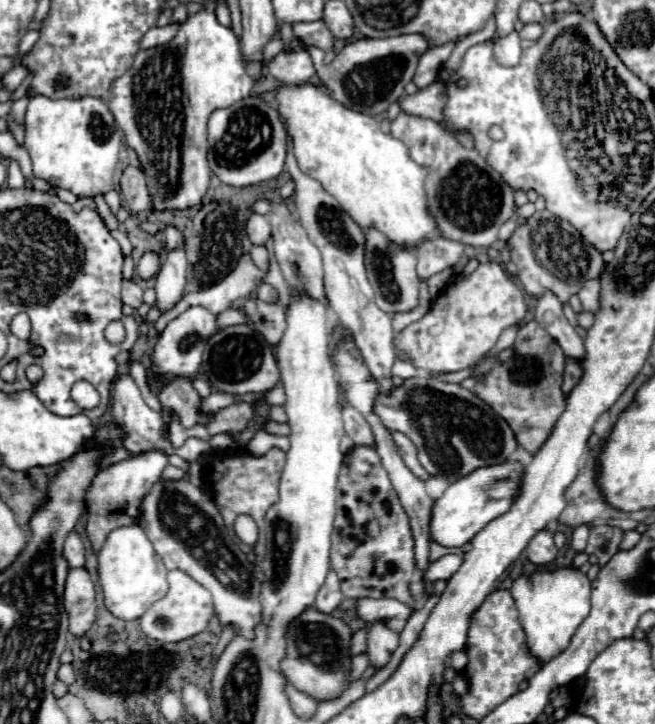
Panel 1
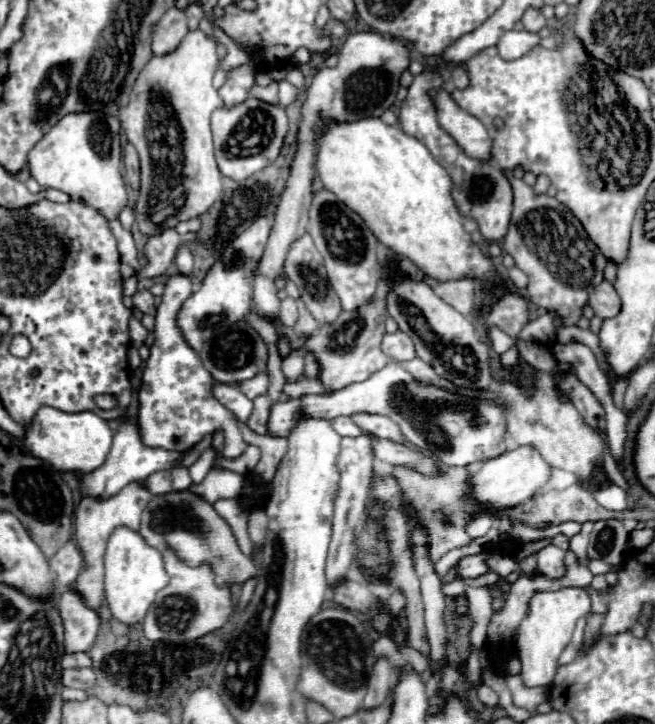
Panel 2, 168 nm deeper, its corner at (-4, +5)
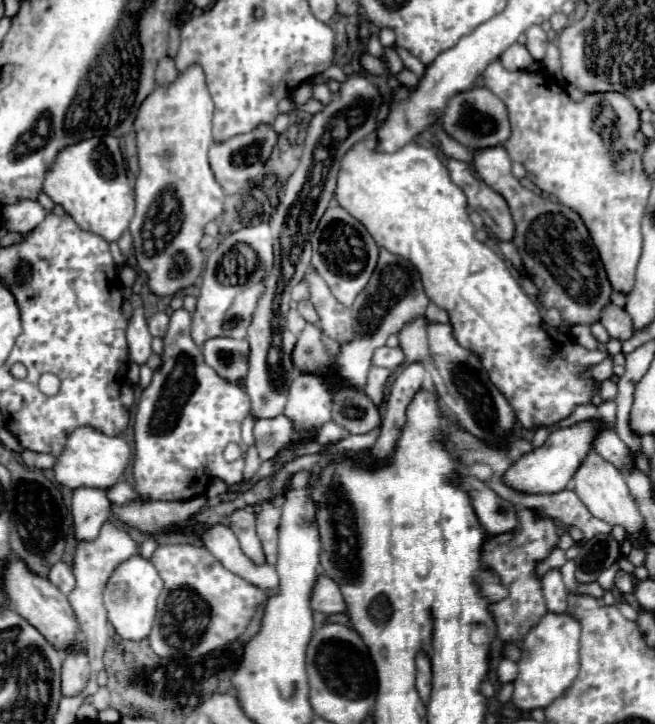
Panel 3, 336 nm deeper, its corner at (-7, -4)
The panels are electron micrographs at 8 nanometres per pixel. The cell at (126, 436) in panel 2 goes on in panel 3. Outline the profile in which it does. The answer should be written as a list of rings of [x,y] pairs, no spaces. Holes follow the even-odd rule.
[[[78,487],[72,497],[72,517],[78,541],[90,541],[100,533],[102,523],[112,517],[108,489]]]

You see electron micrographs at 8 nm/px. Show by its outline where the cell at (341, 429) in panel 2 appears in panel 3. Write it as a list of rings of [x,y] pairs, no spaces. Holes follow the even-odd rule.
[[[328,421],[322,429],[320,429],[320,435],[318,435],[318,443],[320,445],[330,445],[330,443],[338,443],[342,439],[346,439],[350,433],[346,433],[346,429],[342,429],[340,425],[336,425],[334,421]]]

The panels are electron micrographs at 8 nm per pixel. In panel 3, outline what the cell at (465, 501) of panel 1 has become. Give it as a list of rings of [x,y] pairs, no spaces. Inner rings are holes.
[[[594,419],[594,421],[578,423],[568,429],[554,431],[546,439],[546,445],[534,447],[530,453],[524,453],[514,465],[510,465],[510,469],[506,471],[506,485],[510,485],[510,489],[518,489],[518,493],[558,493],[562,491],[568,485],[574,471],[578,469],[578,465],[584,461],[584,457],[592,449],[592,439],[594,439],[598,425],[602,425],[602,421]]]

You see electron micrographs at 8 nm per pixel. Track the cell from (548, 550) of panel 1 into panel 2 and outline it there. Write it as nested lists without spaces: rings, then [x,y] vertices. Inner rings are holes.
[[[549,544],[543,550],[539,550],[535,556],[537,556],[537,570],[541,576],[563,578],[563,574],[565,574],[565,564],[563,564],[565,552],[563,550]]]

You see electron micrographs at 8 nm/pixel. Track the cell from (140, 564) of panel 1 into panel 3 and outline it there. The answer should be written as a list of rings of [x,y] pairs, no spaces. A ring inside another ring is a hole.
[[[132,555],[130,559],[122,561],[114,569],[104,589],[104,605],[108,611],[108,621],[114,625],[120,637],[132,639],[132,641],[140,641],[148,637],[150,627],[156,619],[156,601],[162,589],[164,589],[162,577],[154,569],[152,561],[144,559],[142,555]]]

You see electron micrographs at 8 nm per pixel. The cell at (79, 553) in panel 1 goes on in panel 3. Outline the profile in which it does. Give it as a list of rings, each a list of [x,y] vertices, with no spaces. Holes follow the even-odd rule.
[[[64,561],[56,563],[56,565],[50,569],[48,579],[50,579],[62,593],[66,593],[66,595],[74,589],[74,583],[76,583],[76,581],[74,581],[74,573],[72,573],[72,567],[66,565]]]

